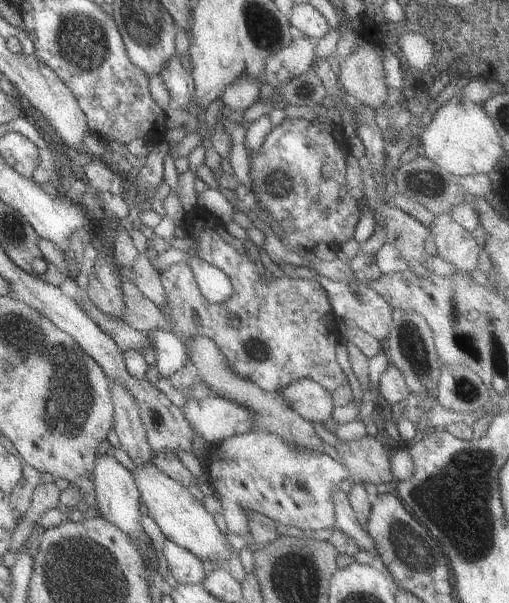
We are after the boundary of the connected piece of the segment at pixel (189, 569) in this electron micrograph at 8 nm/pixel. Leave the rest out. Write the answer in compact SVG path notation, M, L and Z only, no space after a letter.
M166 540L162 551L168 562L168 570L178 583L201 584L207 576L203 570L203 561L192 552L177 546L177 543Z

